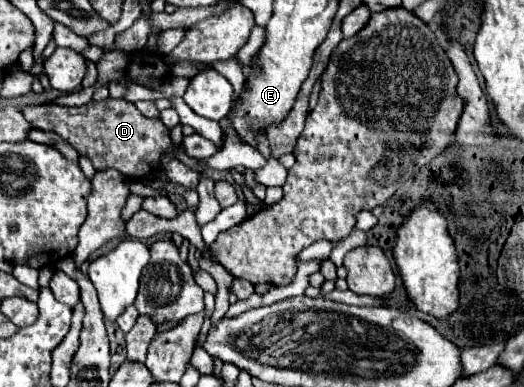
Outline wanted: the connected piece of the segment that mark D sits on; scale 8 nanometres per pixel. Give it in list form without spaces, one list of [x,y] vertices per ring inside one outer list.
[[[104,99],[90,101],[82,107],[62,107],[62,105],[38,105],[26,107],[22,111],[30,125],[42,131],[58,133],[66,143],[70,143],[82,157],[88,157],[96,171],[116,169],[126,179],[142,179],[160,167],[162,155],[176,157],[178,151],[184,151],[184,145],[176,145],[170,137],[170,129],[160,119],[144,117],[134,103],[126,99]]]

